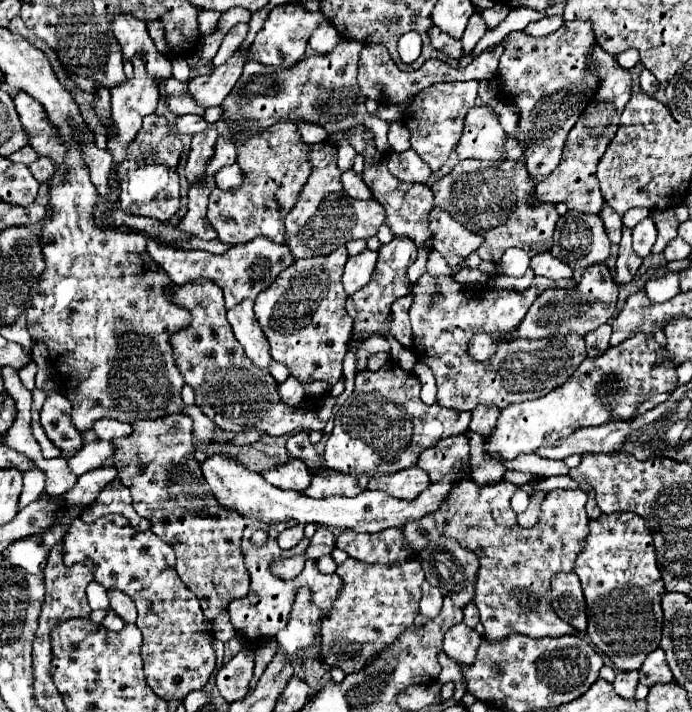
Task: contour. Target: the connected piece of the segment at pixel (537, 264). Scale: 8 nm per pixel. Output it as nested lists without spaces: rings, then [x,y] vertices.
[[[550,252],[538,254],[530,260],[530,268],[534,270],[536,276],[546,276],[550,280],[560,280],[560,278],[572,278],[572,268],[554,258]]]

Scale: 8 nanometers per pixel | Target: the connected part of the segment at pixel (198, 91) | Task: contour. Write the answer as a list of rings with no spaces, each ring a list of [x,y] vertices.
[[[236,52],[226,64],[216,66],[212,74],[192,78],[188,82],[188,94],[200,108],[220,106],[222,98],[230,94],[234,82],[242,74],[242,66],[246,62],[246,52]]]

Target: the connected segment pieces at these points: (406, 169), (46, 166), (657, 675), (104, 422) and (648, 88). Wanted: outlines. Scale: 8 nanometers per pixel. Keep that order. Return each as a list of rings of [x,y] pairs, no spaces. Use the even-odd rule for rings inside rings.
[[[408,150],[402,154],[390,152],[388,154],[388,170],[392,172],[392,176],[396,176],[402,182],[426,184],[428,176],[430,176],[430,166],[426,166],[426,162],[422,162],[418,158],[418,154],[414,154],[414,150]]]
[[[48,156],[36,158],[36,162],[30,164],[28,168],[30,168],[30,172],[34,174],[34,178],[36,178],[38,182],[44,182],[44,184],[48,184],[48,182],[50,182],[50,174],[54,174],[54,164],[52,164],[52,160],[50,160]]]
[[[656,648],[654,652],[650,652],[640,668],[640,684],[644,686],[652,686],[656,682],[670,682],[672,680],[672,670],[666,662],[664,650]]]
[[[102,418],[102,420],[94,422],[92,430],[96,432],[96,436],[98,436],[100,440],[114,440],[114,438],[120,438],[120,436],[130,434],[130,424]]]
[[[642,70],[640,74],[640,88],[646,92],[646,94],[654,94],[658,90],[658,80],[654,78],[654,74],[650,70]]]

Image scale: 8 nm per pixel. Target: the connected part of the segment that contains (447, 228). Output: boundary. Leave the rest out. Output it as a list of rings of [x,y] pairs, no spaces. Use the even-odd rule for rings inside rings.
[[[434,208],[430,214],[430,232],[434,238],[434,250],[438,250],[450,266],[460,264],[482,244],[480,234],[466,230],[462,224],[454,222],[450,214],[438,208]]]

